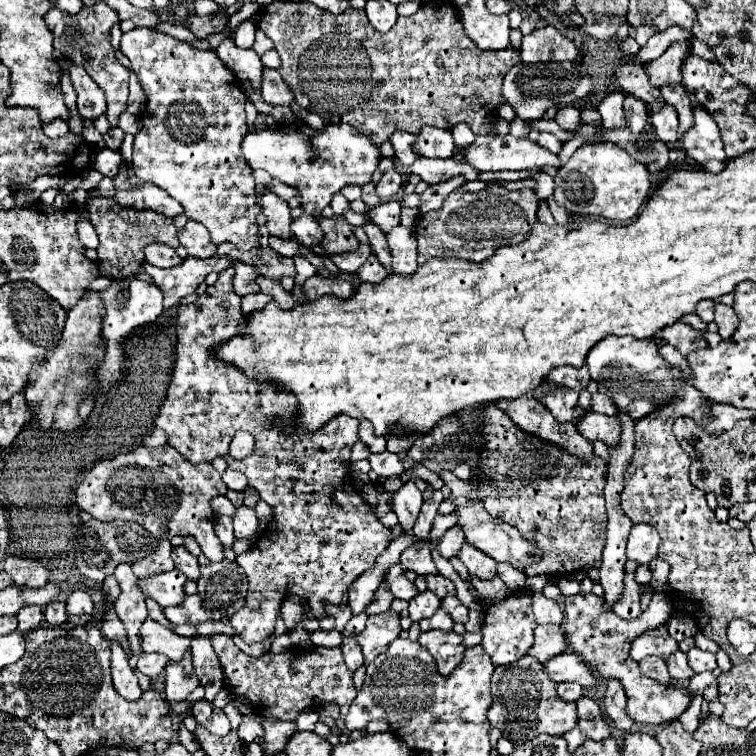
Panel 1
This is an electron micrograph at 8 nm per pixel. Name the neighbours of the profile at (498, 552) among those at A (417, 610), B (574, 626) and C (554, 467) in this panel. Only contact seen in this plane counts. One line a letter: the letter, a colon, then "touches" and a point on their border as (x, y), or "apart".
A: apart
B: apart
C: touches (529, 541)

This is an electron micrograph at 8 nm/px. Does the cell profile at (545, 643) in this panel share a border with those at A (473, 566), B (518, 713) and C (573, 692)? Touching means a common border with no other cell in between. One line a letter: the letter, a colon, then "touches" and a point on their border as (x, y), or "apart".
A: apart
B: touches (534, 658)
C: apart

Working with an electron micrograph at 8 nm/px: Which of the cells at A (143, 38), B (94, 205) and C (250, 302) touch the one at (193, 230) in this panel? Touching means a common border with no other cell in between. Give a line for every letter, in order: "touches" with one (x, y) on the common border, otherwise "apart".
A: touches (206, 228)
B: touches (177, 237)
C: apart

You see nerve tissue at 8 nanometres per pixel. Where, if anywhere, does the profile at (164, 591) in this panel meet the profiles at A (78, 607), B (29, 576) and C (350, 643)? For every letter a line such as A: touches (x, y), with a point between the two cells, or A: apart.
A: apart
B: apart
C: apart

